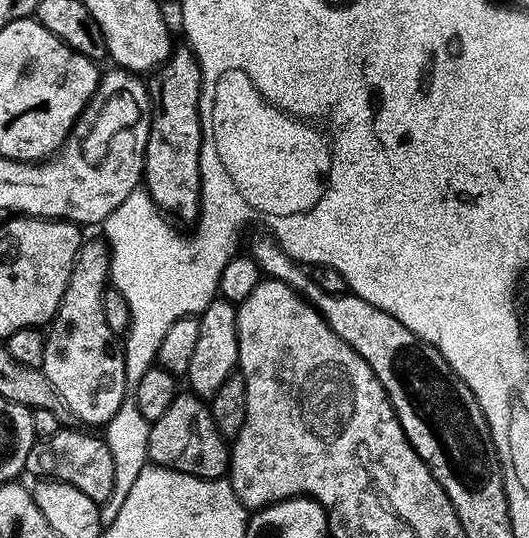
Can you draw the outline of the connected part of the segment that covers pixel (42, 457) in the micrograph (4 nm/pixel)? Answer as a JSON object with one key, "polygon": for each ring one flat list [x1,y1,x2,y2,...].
{"polygon":[[60,428,52,438,39,438,33,448,29,448,26,473,39,474,44,479,73,484,73,488,81,488,89,500,102,504,109,500,113,488,113,456,109,452,106,441,99,438,98,433,75,428]]}

